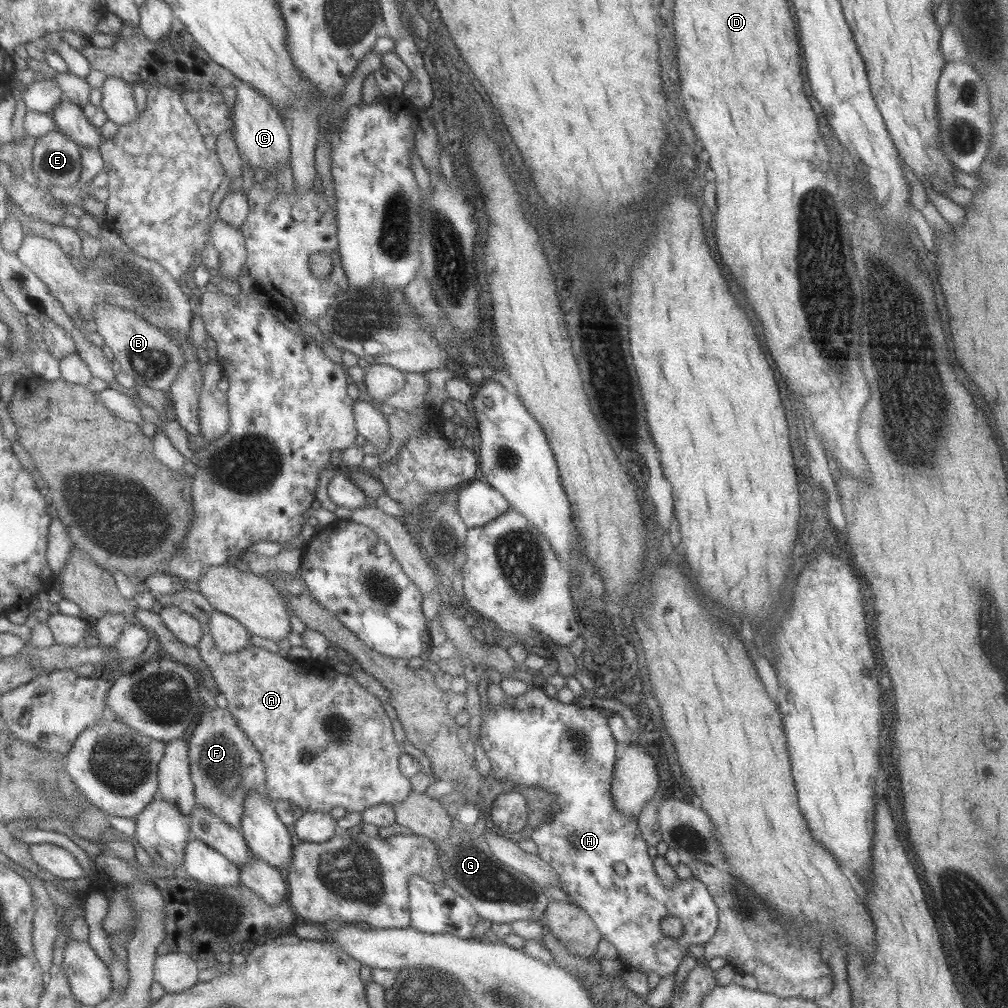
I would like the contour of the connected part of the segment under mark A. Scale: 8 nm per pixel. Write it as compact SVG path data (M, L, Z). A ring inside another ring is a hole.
M181 589L172 593L171 600L161 596L163 604L179 605L203 625L204 635L198 647L202 659L211 669L217 688L228 702L227 709L235 716L247 737L263 755L267 769L267 789L273 801L285 800L298 804L305 811L331 812L337 806L347 812L362 813L368 808L394 802L403 802L411 794L411 780L403 775L400 767L401 748L393 732L393 720L387 716L383 703L375 694L357 683L347 674L327 670L305 670L301 662L287 659L281 653L251 644L237 652L223 652L209 630L209 621L216 611L201 592Z

